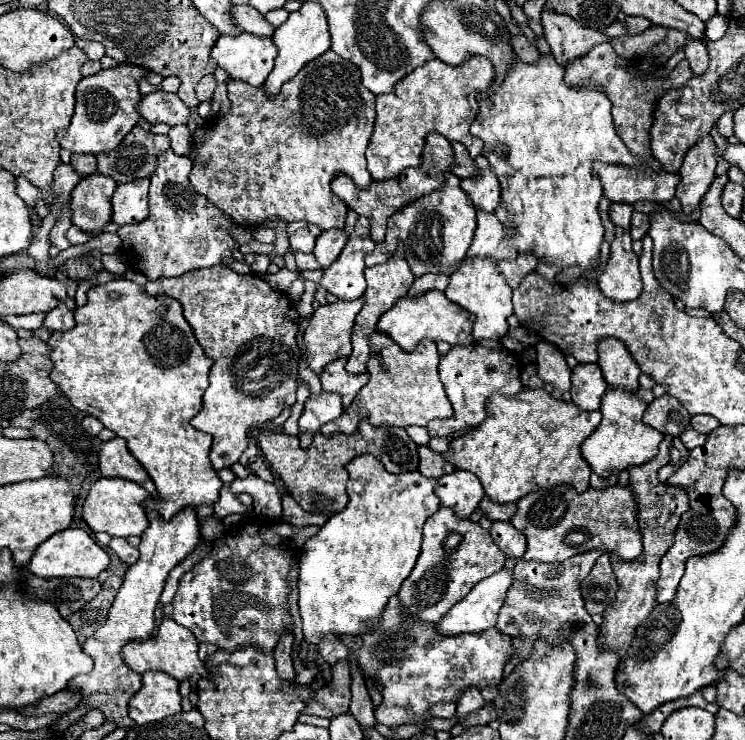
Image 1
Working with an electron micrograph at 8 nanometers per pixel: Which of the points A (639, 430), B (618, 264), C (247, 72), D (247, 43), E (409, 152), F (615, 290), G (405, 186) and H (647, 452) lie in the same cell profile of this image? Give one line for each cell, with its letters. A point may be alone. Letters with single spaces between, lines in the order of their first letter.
A H
B F
C D
E
G

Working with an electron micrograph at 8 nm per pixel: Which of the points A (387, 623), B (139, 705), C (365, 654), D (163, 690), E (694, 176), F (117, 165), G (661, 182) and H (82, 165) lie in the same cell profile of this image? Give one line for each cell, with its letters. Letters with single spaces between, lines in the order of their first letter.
A C
B D
E
F
G
H

